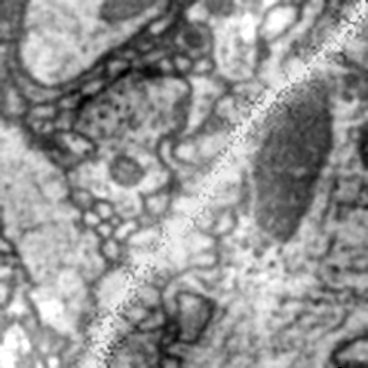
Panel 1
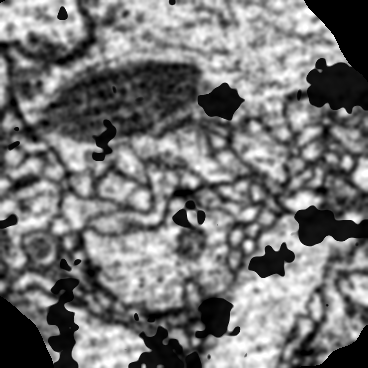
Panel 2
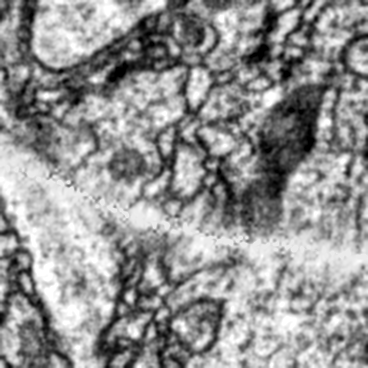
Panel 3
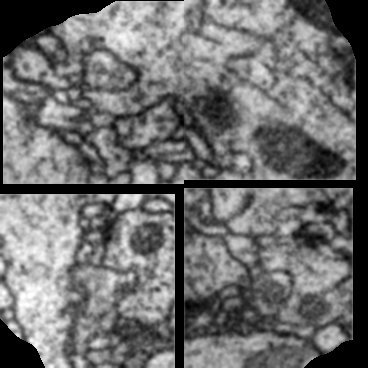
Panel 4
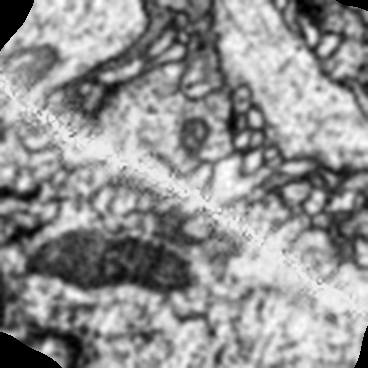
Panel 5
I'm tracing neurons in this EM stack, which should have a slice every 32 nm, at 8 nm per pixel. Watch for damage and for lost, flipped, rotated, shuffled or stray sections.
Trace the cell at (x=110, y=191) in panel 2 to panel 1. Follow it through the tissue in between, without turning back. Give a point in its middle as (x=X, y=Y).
(x=214, y=136)

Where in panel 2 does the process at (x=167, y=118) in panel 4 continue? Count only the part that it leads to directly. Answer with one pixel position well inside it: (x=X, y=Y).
(x=253, y=143)

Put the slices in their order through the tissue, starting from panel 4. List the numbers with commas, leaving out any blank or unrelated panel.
4, 3, 5, 1, 2

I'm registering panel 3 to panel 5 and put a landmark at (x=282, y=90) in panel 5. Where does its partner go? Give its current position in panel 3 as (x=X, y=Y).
(x=63, y=223)

